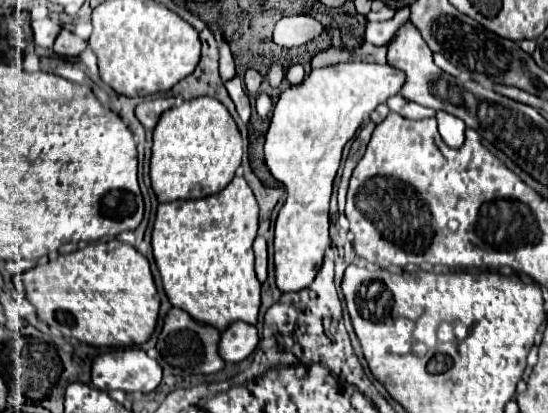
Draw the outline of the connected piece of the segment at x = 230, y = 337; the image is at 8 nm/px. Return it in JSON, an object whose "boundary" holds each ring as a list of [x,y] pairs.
{"boundary":[[[232,323],[226,331],[222,331],[220,339],[220,355],[228,363],[238,363],[246,359],[258,345],[258,329],[250,323]]]}

